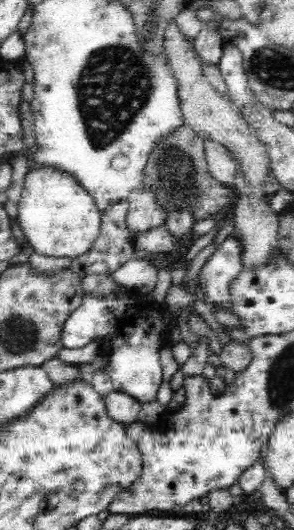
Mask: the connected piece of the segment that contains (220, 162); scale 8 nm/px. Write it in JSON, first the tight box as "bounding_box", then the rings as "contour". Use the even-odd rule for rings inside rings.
{"bounding_box":[204,139,236,187],"contour":[[[204,139],[206,159],[212,177],[225,187],[233,187],[236,177],[236,160],[232,152],[219,141]]]}

